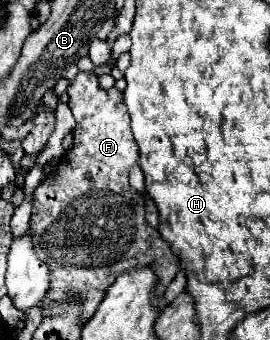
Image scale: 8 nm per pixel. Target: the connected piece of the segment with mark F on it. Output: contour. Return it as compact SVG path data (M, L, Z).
M78 72L78 76L68 86L70 110L76 118L74 128L74 146L60 158L58 166L46 176L46 180L34 192L34 210L32 210L32 238L36 244L36 254L50 268L50 290L44 300L44 314L48 314L48 302L78 296L84 300L82 322L86 322L98 308L104 298L106 288L122 272L134 270L138 266L152 266L158 274L158 294L166 290L180 268L180 258L172 252L170 244L160 236L156 228L146 222L146 198L134 190L128 182L128 172L138 164L138 146L130 132L128 110L122 102L122 92L118 88L100 88L96 74Z

